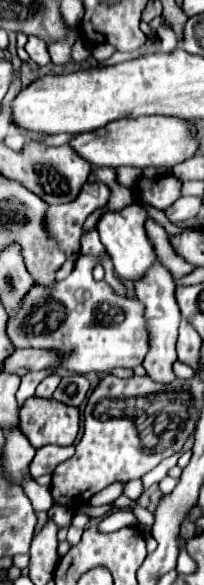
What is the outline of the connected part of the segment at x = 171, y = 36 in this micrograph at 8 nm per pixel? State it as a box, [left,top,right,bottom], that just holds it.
[157,26,177,52]

